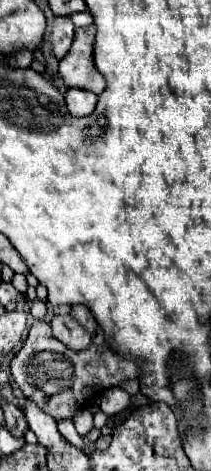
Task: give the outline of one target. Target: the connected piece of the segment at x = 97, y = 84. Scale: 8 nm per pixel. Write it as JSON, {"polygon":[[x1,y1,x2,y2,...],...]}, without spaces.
{"polygon":[[93,25,77,29,69,53,59,63,59,75,65,83,69,83,67,87,87,89,99,95,105,89,105,79,93,63,93,43,95,43]]}

